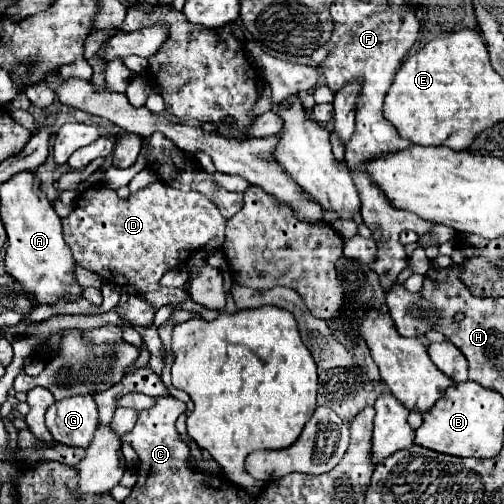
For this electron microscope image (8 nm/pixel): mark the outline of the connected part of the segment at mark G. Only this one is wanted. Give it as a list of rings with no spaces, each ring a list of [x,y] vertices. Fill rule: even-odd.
[[[91,394],[69,396],[49,406],[45,424],[55,442],[87,448],[97,428],[97,406]]]

